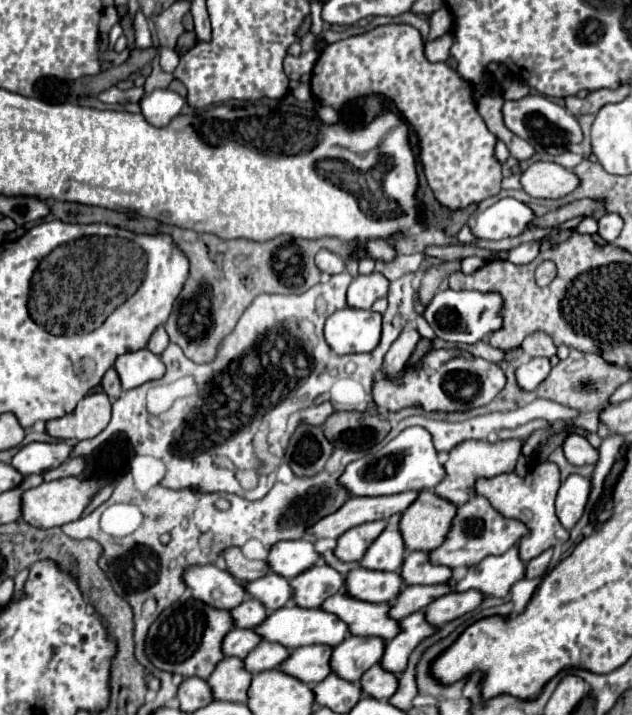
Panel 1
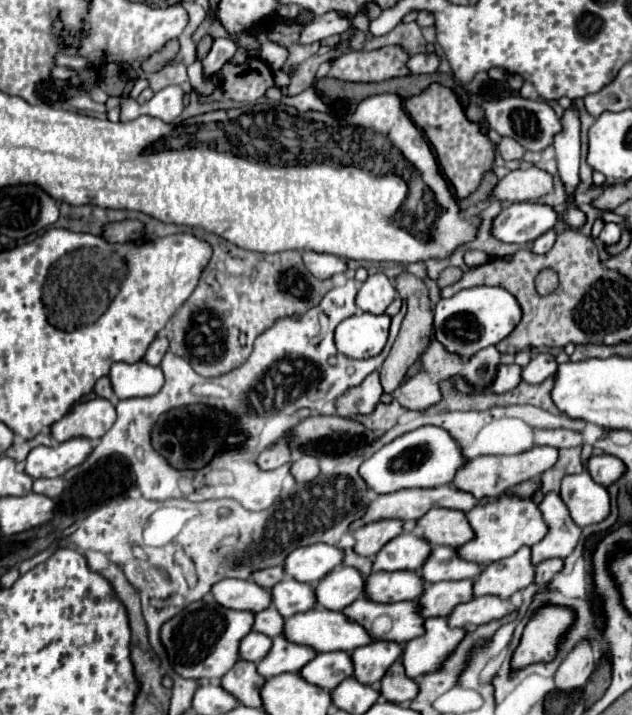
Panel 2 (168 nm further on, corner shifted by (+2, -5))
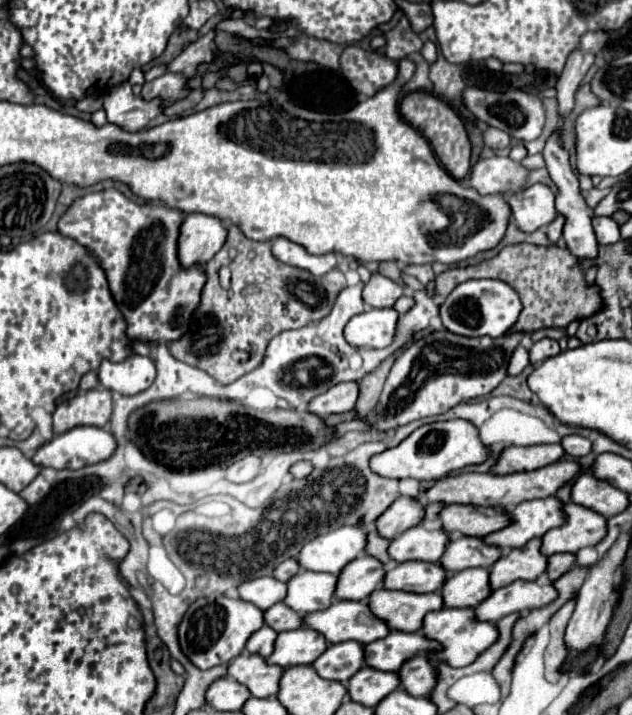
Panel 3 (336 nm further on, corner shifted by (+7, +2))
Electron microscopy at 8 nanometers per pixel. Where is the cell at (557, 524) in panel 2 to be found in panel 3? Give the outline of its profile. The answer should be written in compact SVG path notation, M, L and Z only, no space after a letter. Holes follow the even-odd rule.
M567 503L569 521L561 529L551 529L543 537L545 555L577 553L583 547L593 547L607 535L607 519L593 509Z

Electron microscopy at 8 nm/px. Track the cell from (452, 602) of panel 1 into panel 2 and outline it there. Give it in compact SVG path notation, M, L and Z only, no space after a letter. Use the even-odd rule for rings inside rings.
M480 596L480 598L472 598L470 602L458 604L446 620L452 628L454 626L464 628L468 624L478 626L478 624L486 624L490 620L502 618L504 614L508 614L512 610L516 610L516 608L510 600L502 600L498 596Z

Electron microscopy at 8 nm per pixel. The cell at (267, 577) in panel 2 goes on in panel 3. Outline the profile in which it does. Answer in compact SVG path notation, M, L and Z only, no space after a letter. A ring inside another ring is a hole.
M289 559L289 561L283 561L277 569L275 569L275 573L273 573L273 577L277 577L279 581L289 581L293 575L297 575L299 573L299 563L297 563L297 559Z

